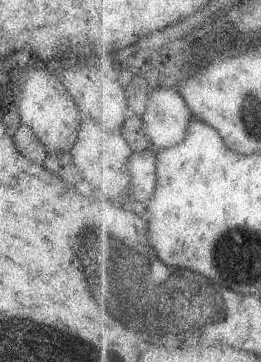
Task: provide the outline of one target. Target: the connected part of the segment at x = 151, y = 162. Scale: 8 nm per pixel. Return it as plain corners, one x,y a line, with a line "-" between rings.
140,151
134,153
130,159
130,173
132,173
132,185
134,195
138,201
150,201
156,193
158,175
156,175
156,151

